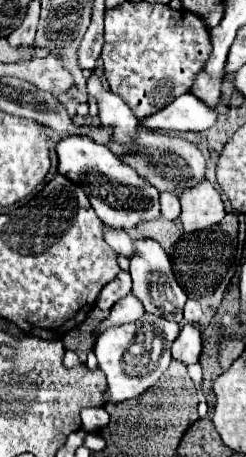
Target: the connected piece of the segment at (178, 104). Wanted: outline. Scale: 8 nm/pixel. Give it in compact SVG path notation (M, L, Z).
M194 94L178 96L164 110L140 120L150 130L180 130L180 132L202 132L216 124L218 112Z

